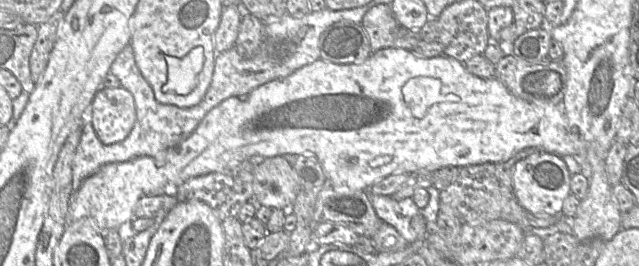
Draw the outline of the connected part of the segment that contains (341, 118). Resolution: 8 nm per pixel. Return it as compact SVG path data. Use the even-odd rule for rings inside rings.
M387 47L373 52L365 61L361 63L336 64L321 58L296 70L283 79L275 79L267 82L247 96L230 97L212 108L199 123L194 132L184 140L179 146L164 154L162 159L143 156L121 163L109 163L102 166L93 175L86 178L79 189L74 192L69 205L69 222L76 222L83 217L92 219L100 230L116 230L121 224L132 221L134 218L134 208L140 198L144 196L154 196L158 194L175 195L176 188L190 178L206 175L213 172L222 172L235 168L242 161L249 158L269 158L273 156L283 156L285 154L313 154L319 160L328 178L328 184L338 193L354 193L357 191L368 191L370 187L379 180L393 173L412 173L422 169L438 170L446 166L463 167L467 165L482 164L486 162L498 163L509 160L519 151L535 147L547 153L554 153L560 157L565 155L578 155L585 157L592 167L592 176L589 180L589 190L586 197L580 201L575 216L570 219L573 235L579 240L590 240L599 238L605 242L611 240L621 229L621 212L613 197L612 186L609 184L605 161L599 158L593 146L584 141L577 127L570 126L568 119L563 111L553 103L532 103L514 96L496 78L480 78L469 73L463 63L448 56L419 57L411 50L399 47ZM380 155L391 156L391 161L385 165L372 168L369 162Z

